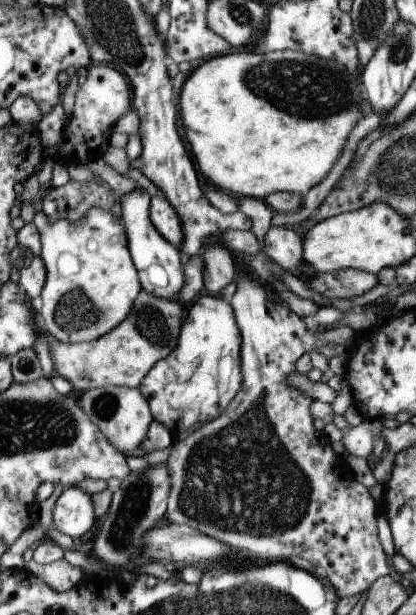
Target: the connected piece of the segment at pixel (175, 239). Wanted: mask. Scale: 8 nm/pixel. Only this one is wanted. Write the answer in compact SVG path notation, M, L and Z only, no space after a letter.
M151 197L150 221L158 233L172 245L179 247L180 241L184 241L182 221L180 221L176 209L168 203L166 198Z

